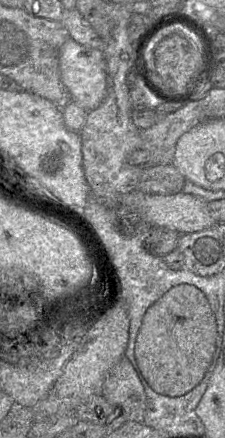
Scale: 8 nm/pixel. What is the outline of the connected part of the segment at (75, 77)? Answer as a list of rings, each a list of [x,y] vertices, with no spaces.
[[[69,38],[59,50],[59,71],[69,99],[86,111],[96,109],[107,88],[106,62],[101,49],[94,49]]]

